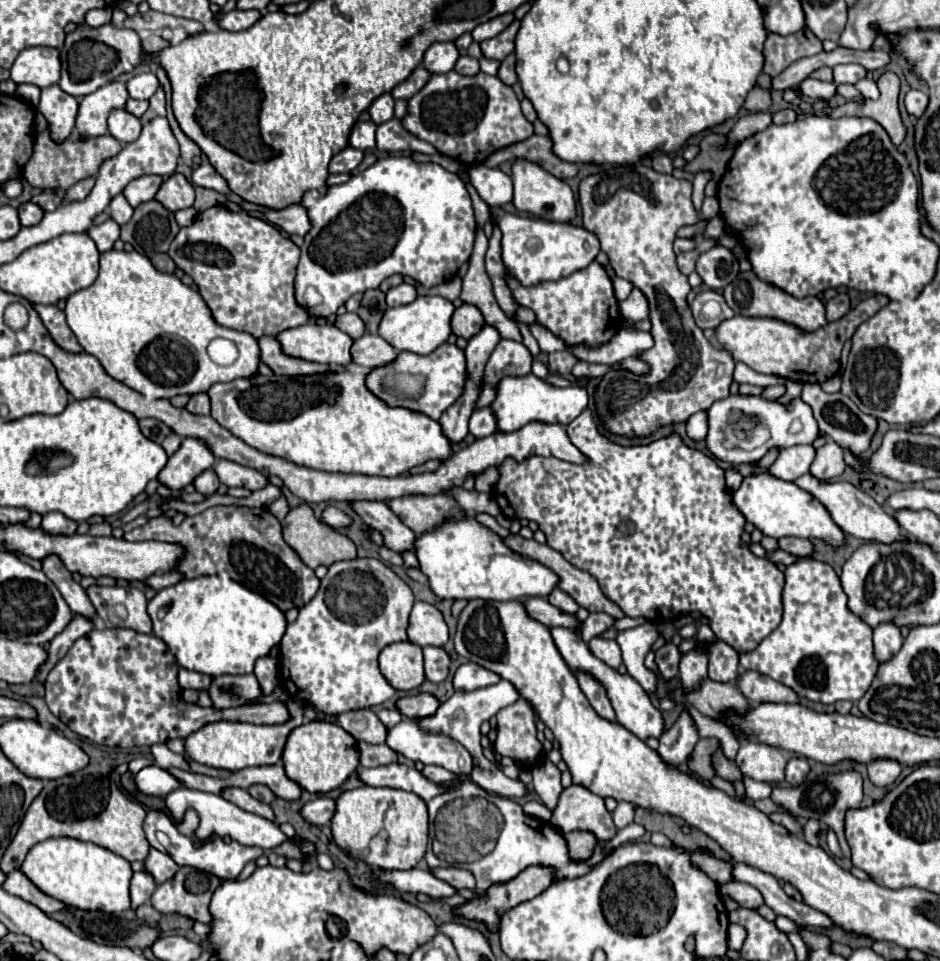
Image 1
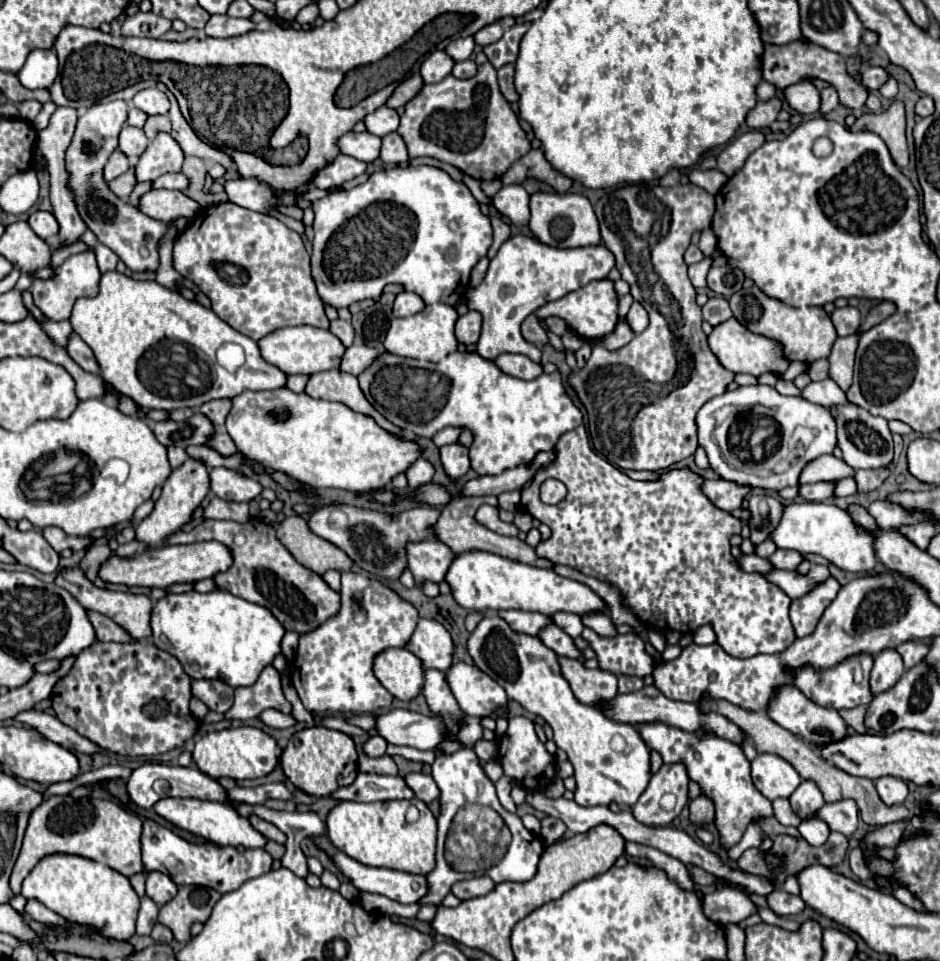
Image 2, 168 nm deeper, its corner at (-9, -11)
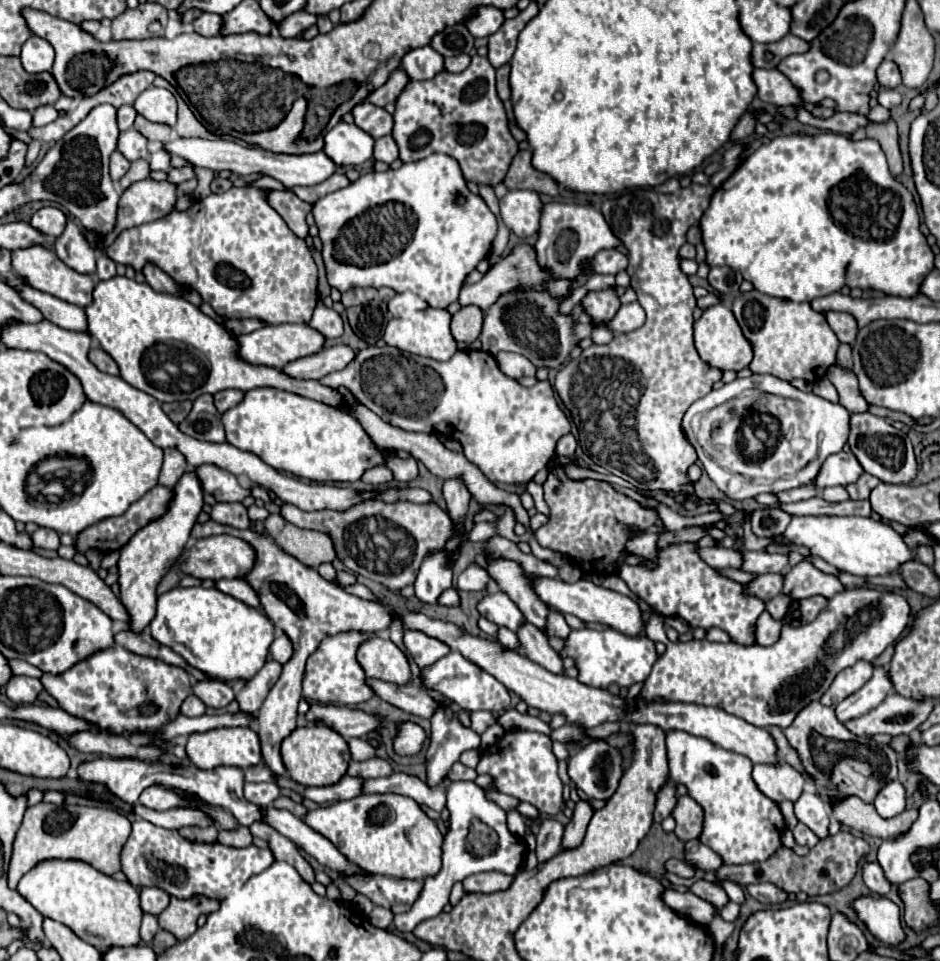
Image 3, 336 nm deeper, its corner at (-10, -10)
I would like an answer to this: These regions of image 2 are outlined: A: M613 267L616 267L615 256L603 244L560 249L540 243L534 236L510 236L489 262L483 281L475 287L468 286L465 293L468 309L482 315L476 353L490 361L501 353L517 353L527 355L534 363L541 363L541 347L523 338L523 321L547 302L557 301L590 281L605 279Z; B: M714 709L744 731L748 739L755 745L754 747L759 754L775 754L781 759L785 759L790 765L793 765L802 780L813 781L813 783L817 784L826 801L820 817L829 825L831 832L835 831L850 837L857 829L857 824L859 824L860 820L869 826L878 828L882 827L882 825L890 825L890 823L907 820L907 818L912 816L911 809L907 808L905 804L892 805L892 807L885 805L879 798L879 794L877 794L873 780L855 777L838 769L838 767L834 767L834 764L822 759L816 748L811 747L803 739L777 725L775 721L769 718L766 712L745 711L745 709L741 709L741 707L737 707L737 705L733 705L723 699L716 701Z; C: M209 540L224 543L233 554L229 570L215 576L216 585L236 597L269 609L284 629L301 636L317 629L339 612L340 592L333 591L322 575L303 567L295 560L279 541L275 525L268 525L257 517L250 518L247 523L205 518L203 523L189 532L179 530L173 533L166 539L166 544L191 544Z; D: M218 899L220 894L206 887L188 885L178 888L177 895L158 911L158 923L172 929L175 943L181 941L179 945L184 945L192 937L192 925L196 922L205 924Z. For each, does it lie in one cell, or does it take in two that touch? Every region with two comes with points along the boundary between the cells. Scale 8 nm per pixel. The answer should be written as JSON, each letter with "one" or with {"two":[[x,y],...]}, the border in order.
{"A":"one","B":{"two":[[826,803],[842,798],[850,798],[856,805],[860,819]]},"C":"one","D":"one"}

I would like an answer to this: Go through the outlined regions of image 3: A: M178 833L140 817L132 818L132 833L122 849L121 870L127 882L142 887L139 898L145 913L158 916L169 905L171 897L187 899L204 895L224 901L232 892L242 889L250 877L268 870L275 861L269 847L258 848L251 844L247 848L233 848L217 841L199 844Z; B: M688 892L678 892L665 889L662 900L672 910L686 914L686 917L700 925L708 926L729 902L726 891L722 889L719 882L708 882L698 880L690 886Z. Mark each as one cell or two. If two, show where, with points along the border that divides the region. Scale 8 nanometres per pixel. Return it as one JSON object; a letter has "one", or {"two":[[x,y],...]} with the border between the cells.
{"A":{"two":[[142,887],[146,885],[161,887],[170,897]]},"B":{"two":[[690,891],[711,902],[718,909]]}}

